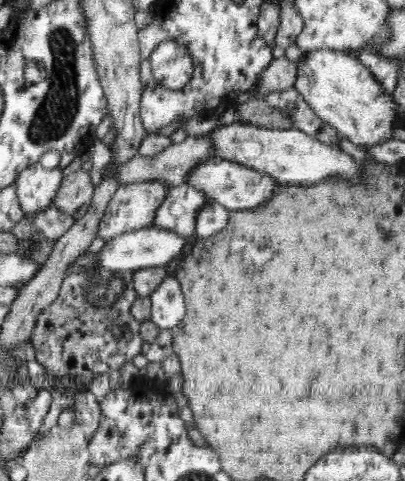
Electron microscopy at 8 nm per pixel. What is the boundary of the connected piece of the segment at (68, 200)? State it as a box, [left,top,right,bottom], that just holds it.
[53,168,94,217]

